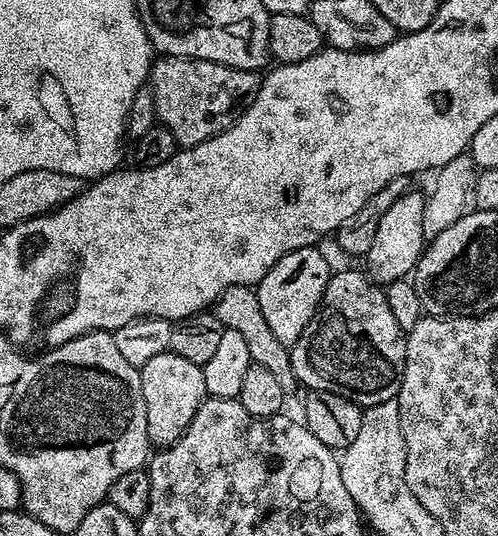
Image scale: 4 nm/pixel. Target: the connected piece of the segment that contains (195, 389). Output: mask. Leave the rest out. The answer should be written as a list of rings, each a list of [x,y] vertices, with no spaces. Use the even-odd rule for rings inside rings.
[[[166,351],[145,361],[145,365],[139,368],[139,376],[147,406],[147,432],[151,446],[155,449],[171,447],[185,429],[189,429],[193,417],[197,417],[197,409],[208,398],[203,368],[186,357],[177,357],[177,353]]]

